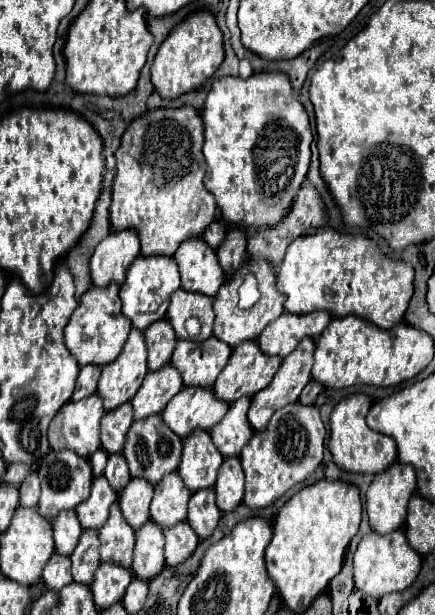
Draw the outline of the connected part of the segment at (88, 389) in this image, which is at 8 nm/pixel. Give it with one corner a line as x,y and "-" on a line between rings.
94,364
82,366
80,374
78,374
78,380
76,380
76,388
74,388
72,400
82,400
82,398
94,394
98,378
100,378
100,366
94,366

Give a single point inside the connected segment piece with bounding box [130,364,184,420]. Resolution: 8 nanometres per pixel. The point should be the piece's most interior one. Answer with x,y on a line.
159,386

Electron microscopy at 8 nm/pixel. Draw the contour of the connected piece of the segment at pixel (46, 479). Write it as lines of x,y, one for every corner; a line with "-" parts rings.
50,450
42,458
38,474
40,474
40,480
42,480
42,496
40,496
40,502
38,502
38,510
48,520
52,520
62,510
76,508
90,494
90,484
92,484
92,466
90,466
90,462
86,458
80,458
78,454
68,452
68,450
64,450
64,452

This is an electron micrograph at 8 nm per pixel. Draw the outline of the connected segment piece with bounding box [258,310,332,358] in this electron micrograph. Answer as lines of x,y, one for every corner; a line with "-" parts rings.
316,310
308,314
292,314
284,312
280,318
270,322
264,332
260,334
258,342
262,352
272,356
288,356
302,338
318,338
328,322
332,320
332,314
326,310

